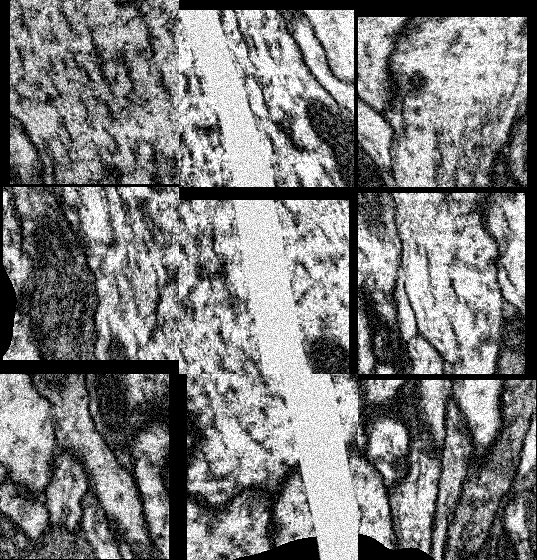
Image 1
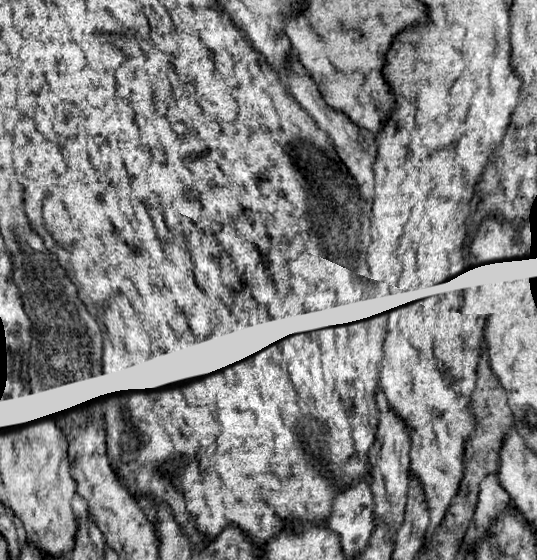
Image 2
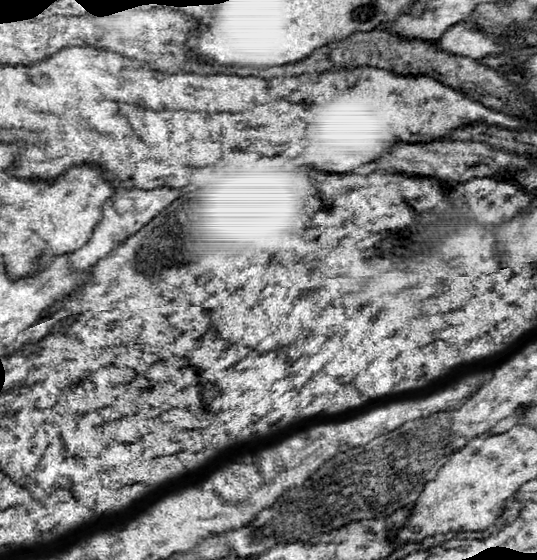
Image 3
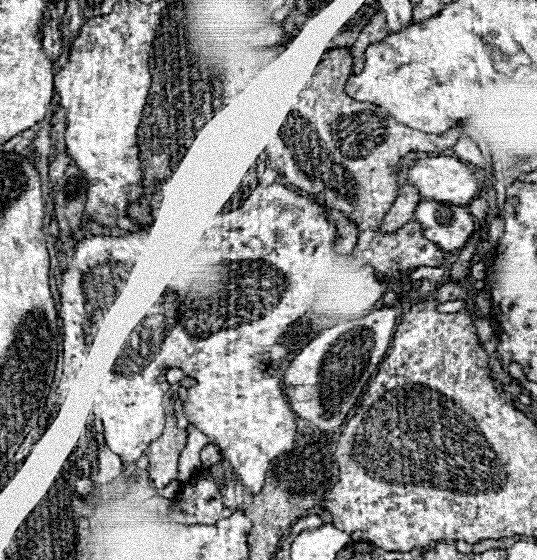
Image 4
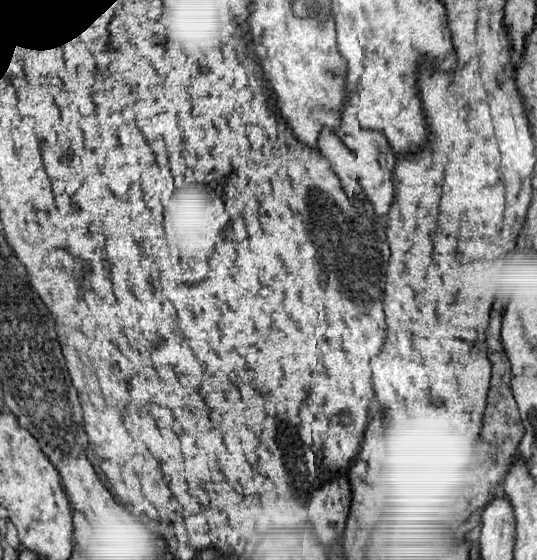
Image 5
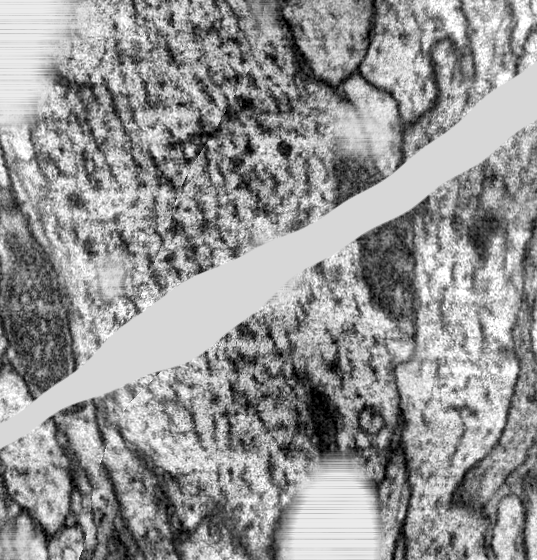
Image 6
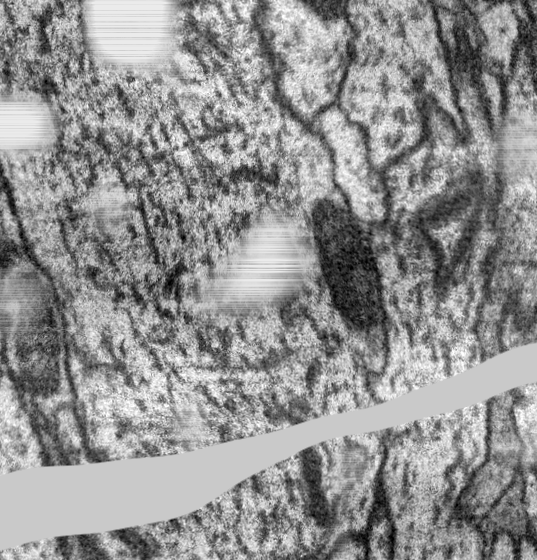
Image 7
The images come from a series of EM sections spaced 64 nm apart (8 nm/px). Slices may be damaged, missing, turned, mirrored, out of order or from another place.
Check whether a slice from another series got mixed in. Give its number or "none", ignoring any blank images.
4

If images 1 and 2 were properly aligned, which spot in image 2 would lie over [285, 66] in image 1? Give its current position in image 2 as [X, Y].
[265, 97]

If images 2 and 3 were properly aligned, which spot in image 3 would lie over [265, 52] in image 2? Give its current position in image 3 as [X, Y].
[35, 305]

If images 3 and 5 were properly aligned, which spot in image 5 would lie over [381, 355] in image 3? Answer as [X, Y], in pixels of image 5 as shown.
[182, 381]

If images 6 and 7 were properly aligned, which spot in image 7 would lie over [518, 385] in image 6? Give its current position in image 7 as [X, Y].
[494, 411]

